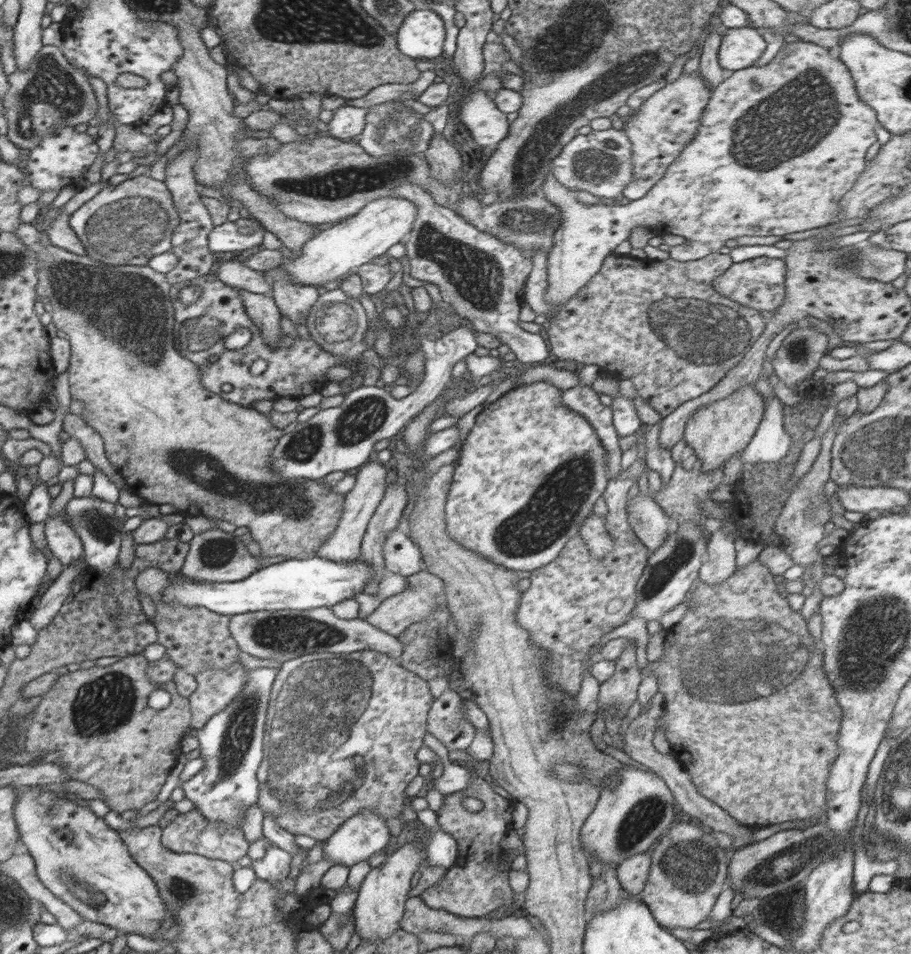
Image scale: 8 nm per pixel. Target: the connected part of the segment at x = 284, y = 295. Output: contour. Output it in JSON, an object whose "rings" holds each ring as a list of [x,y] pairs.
{"rings":[[[278,267],[266,271],[264,274],[272,283],[273,291],[271,296],[279,308],[281,316],[290,318],[296,328],[302,320],[306,324],[310,308],[320,296],[317,287],[300,286],[300,284],[294,286],[290,276],[286,276],[286,272],[278,270]]]}

